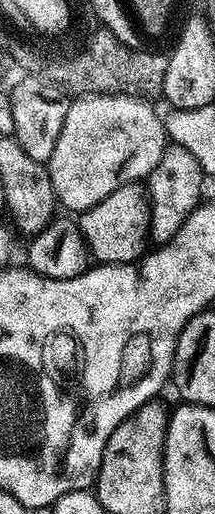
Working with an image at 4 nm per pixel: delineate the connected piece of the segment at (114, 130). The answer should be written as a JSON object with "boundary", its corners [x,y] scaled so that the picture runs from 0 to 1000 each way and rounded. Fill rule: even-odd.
{"boundary":[[[498,181],[363,185],[312,202],[298,247],[279,247],[279,270],[260,270],[260,286],[242,286],[223,327],[265,397],[284,405],[293,399],[307,405],[293,409],[330,416],[372,418],[400,407],[423,407],[465,395],[465,387],[521,379],[540,364],[614,360],[693,346],[726,317],[744,317],[744,302],[772,292],[772,245],[740,214],[637,198],[540,198],[535,191],[540,185]]]}

